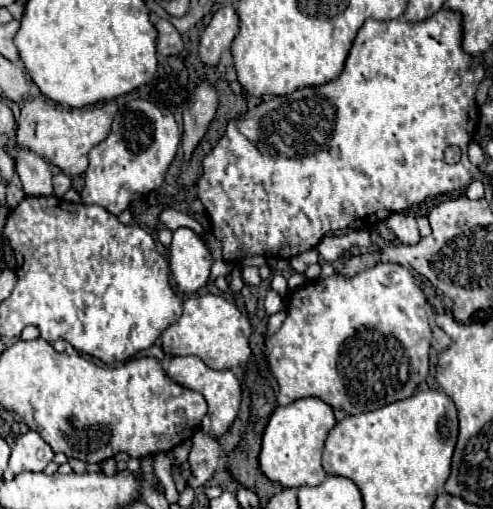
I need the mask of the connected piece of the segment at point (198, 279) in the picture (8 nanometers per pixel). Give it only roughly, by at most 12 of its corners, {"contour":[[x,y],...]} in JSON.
{"contour":[[177,228],[169,270],[183,294],[207,284],[211,252],[189,228]]}

